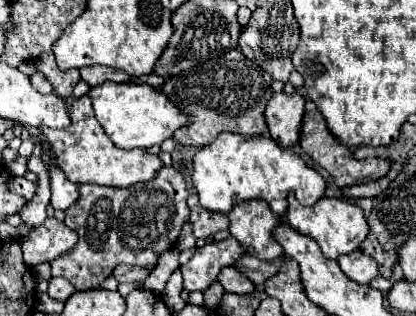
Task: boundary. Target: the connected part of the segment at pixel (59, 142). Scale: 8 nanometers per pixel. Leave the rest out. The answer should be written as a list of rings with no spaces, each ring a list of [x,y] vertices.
[[[83,95],[73,103],[73,109],[69,113],[71,125],[65,129],[43,129],[45,137],[51,141],[53,151],[59,159],[59,167],[65,173],[65,177],[73,183],[95,183],[95,185],[107,185],[107,187],[129,187],[133,183],[155,179],[157,171],[163,167],[163,161],[157,155],[147,153],[145,149],[117,149],[109,137],[105,135],[103,127],[93,115],[91,99]]]

